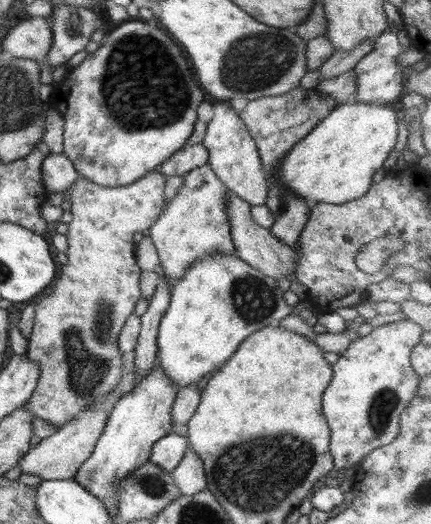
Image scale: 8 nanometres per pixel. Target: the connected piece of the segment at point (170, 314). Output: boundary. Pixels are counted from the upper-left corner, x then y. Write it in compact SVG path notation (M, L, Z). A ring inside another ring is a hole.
M207 254L175 281L171 301L157 334L158 365L181 388L213 375L242 341L264 327L277 327L293 311L284 301L285 288L236 254Z

